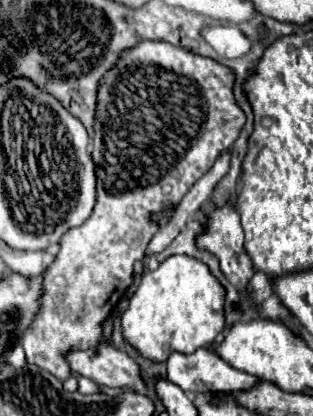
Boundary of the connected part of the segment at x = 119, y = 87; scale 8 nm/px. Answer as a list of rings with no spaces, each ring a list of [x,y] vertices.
[[[144,41],[126,51],[118,65],[104,75],[98,91],[96,133],[92,141],[92,159],[98,177],[96,207],[84,225],[70,229],[60,239],[60,251],[54,263],[42,273],[40,307],[30,329],[24,333],[28,363],[36,363],[64,381],[70,375],[70,367],[62,359],[62,353],[66,349],[88,349],[102,341],[104,321],[134,281],[134,263],[146,257],[150,239],[162,229],[148,213],[152,209],[164,209],[164,205],[178,205],[188,189],[212,169],[216,157],[238,139],[246,115],[234,103],[232,83],[234,73],[228,67],[162,41]]]

